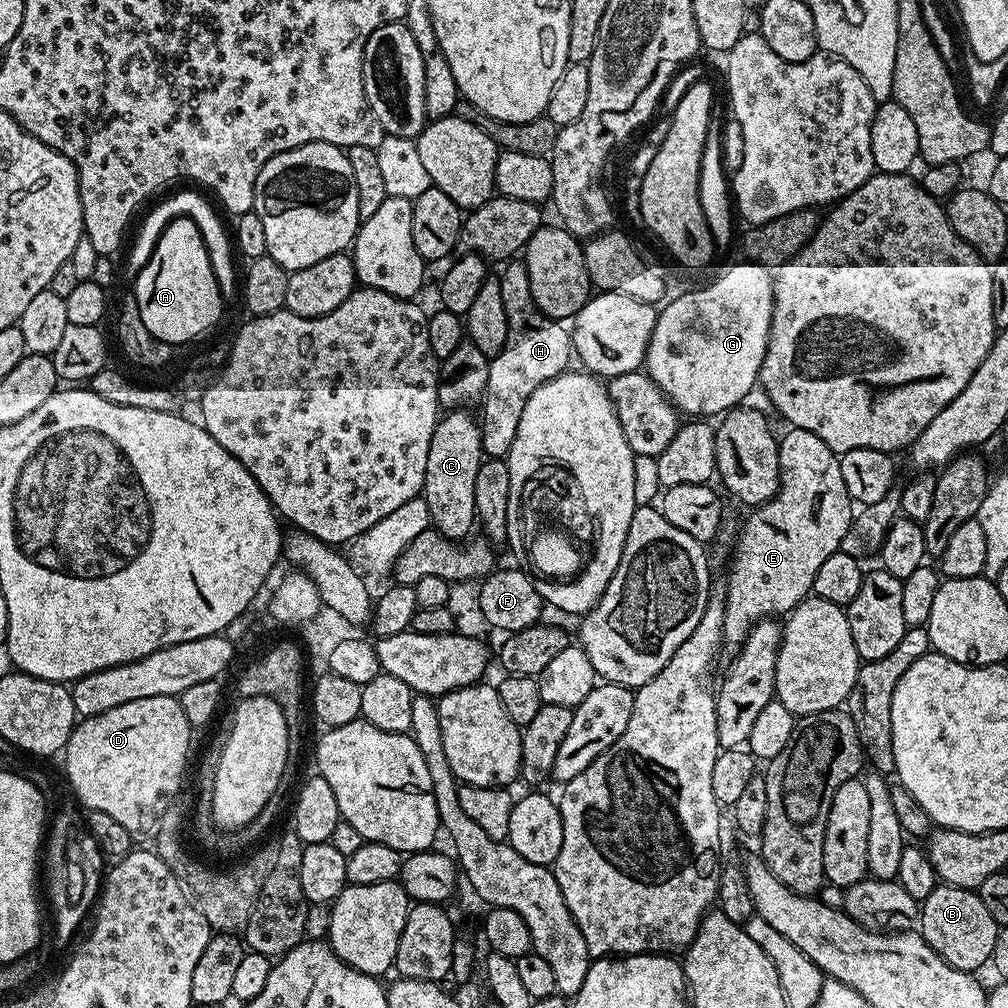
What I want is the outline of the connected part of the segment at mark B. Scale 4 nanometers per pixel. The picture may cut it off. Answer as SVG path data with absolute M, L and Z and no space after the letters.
M940 882L920 904L918 931L950 966L975 973L976 968L983 964L985 967L991 961L998 925L990 918L990 910L986 910L979 891Z

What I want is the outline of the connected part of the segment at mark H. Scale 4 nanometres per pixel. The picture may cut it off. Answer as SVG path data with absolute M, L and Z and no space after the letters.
M512 258L503 265L498 273L502 290L502 310L506 310L506 342L504 349L488 361L488 385L484 391L482 409L484 420L480 424L480 447L483 455L488 458L507 457L510 446L514 442L514 434L518 434L518 422L522 422L522 410L526 410L526 402L530 402L530 394L542 385L549 384L563 372L569 371L574 360L574 349L569 329L559 320L552 320L536 305L530 294L530 276L526 274L523 259Z

